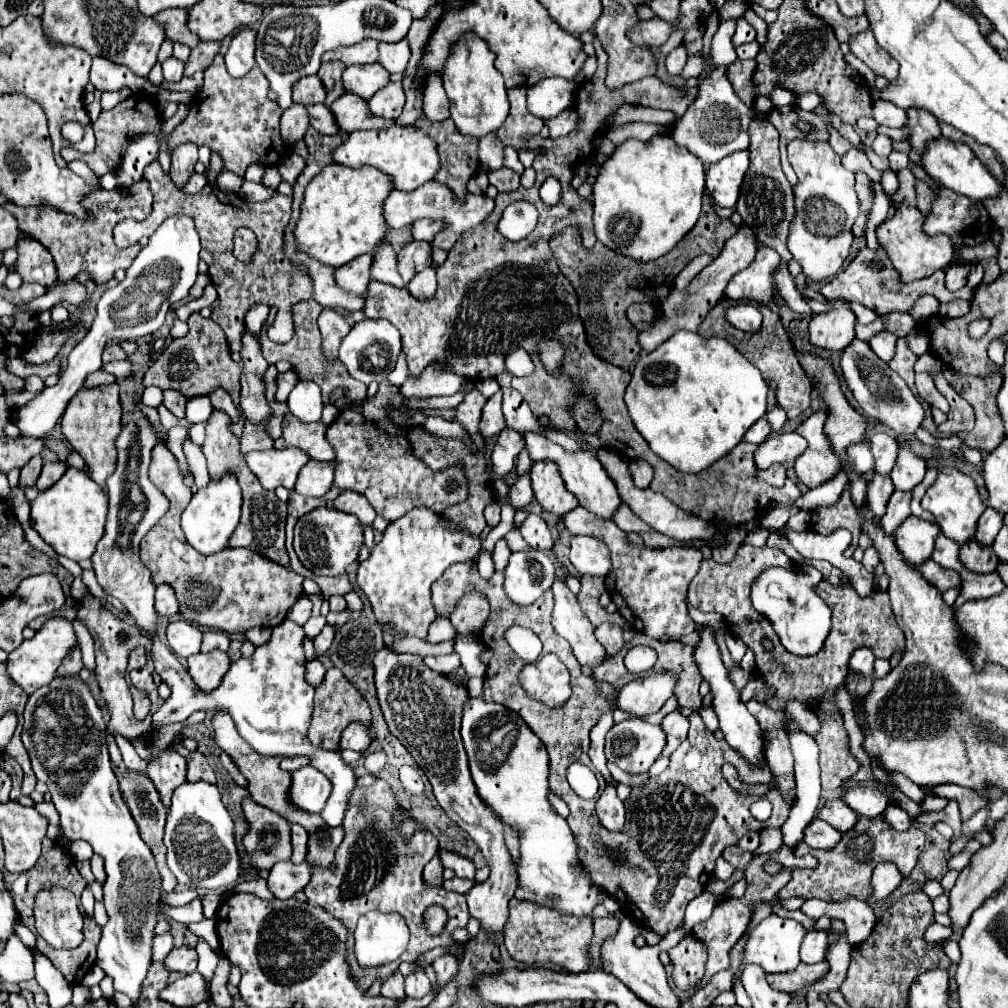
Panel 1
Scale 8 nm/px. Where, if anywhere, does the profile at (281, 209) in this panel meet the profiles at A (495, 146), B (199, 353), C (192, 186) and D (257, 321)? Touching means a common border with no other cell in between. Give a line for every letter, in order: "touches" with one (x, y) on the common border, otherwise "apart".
A: apart
B: touches (224, 333)
C: touches (192, 193)
D: touches (252, 306)

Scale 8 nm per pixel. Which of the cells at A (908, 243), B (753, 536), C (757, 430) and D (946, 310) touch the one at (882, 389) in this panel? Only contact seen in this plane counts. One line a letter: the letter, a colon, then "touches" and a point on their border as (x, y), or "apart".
A: apart
B: apart
C: apart
D: apart

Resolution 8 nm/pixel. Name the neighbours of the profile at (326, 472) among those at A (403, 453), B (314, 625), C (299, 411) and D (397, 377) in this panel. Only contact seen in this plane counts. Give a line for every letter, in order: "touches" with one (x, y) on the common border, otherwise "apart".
A: touches (332, 481)
B: apart
C: apart
D: apart

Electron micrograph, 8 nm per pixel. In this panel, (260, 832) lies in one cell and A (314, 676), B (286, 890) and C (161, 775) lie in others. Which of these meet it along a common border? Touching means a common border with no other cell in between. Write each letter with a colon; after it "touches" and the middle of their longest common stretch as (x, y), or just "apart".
A: apart
B: touches (278, 862)
C: apart

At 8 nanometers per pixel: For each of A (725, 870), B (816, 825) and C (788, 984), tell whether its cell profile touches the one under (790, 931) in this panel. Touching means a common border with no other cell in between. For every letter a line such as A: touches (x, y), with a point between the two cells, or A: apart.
A: apart
B: apart
C: touches (783, 972)

